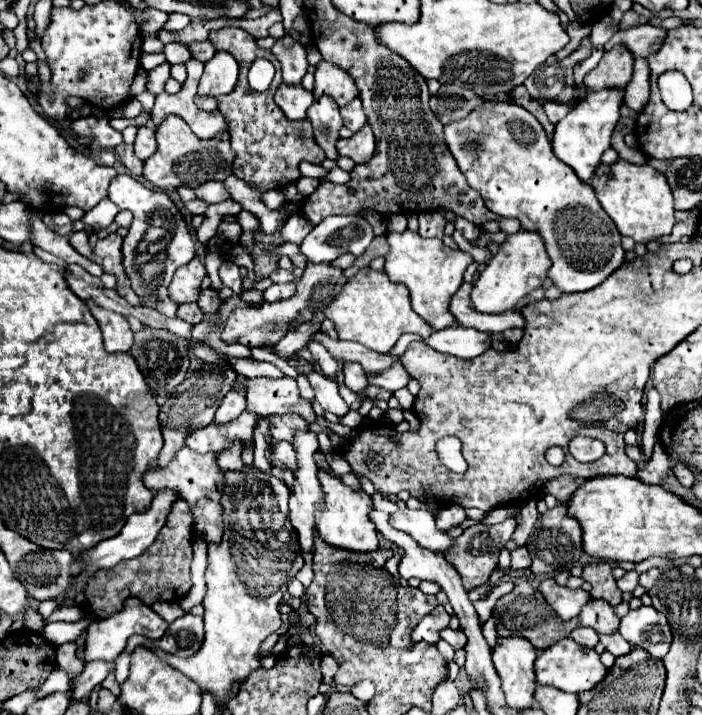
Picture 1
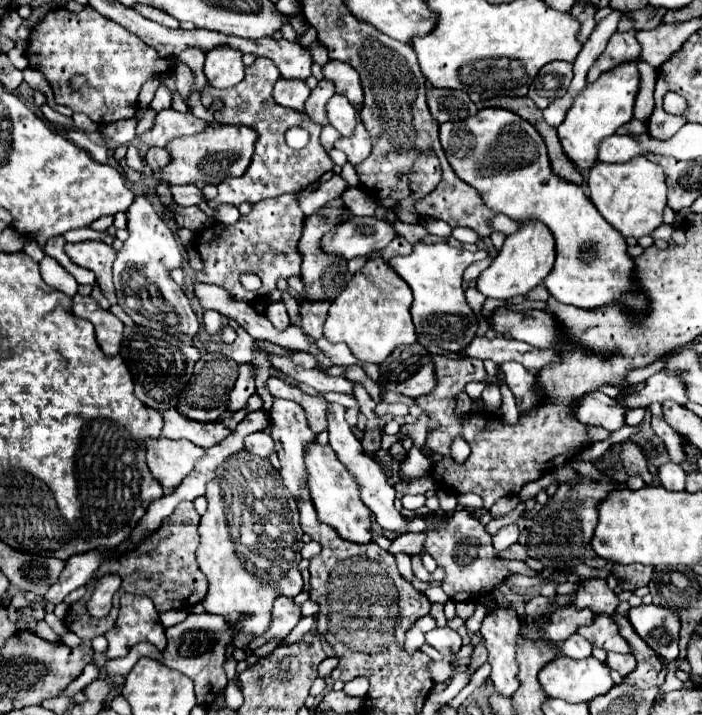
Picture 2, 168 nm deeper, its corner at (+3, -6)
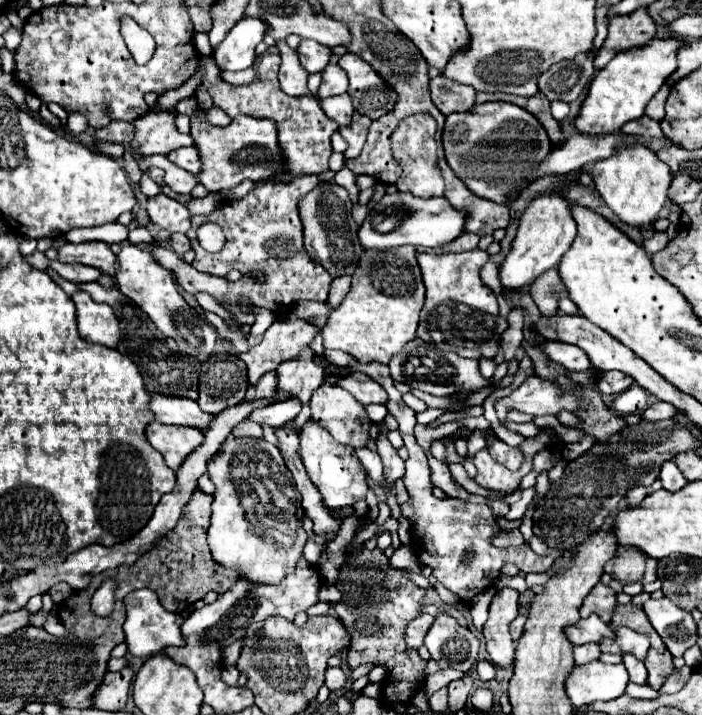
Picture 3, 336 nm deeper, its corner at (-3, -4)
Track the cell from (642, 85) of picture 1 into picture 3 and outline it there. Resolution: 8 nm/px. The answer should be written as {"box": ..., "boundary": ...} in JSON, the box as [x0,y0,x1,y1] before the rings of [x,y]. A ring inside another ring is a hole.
{"box":[645,84,669,120],"boundary":[[[663,84],[661,86],[661,90],[651,98],[651,102],[647,104],[647,108],[645,108],[645,114],[649,116],[649,118],[653,118],[653,120],[661,120],[663,116],[665,116],[665,100],[667,100],[667,96],[669,96],[669,84]]]}

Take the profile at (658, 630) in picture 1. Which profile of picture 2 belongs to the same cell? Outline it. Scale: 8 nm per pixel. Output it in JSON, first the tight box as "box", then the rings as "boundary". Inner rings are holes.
{"box":[627,604,679,662],"boundary":[[[641,604],[631,608],[627,618],[647,646],[653,648],[665,662],[679,656],[679,618],[675,618],[671,610],[663,610],[663,606],[655,604]]]}

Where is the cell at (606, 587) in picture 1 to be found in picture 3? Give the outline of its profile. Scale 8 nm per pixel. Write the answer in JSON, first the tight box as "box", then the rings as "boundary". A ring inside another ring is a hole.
{"box":[581,584,615,622],"boundary":[[[597,584],[593,588],[593,592],[589,592],[589,596],[585,598],[583,606],[581,606],[581,618],[587,618],[591,614],[597,614],[603,622],[609,622],[611,616],[613,616],[613,610],[615,610],[615,592],[605,586],[605,584]]]}

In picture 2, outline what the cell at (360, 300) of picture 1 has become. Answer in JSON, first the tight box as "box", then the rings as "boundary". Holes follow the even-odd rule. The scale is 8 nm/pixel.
{"box":[323,258,417,364],"boundary":[[[383,258],[367,260],[365,266],[353,274],[353,280],[347,284],[343,294],[339,294],[331,304],[323,334],[329,342],[345,342],[361,362],[381,364],[397,346],[417,342],[409,314],[411,302],[411,288],[387,266]]]}

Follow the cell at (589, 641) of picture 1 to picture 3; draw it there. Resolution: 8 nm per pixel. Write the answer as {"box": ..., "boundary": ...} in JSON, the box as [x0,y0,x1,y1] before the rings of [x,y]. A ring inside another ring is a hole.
{"box":[575,644,601,664],"boundary":[[[583,644],[583,646],[575,646],[575,664],[589,664],[593,660],[597,660],[601,654],[597,644]]]}

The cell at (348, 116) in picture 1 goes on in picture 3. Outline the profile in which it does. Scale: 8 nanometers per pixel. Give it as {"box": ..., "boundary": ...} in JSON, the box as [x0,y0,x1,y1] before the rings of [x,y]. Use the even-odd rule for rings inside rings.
{"box":[319,94,353,126],"boundary":[[[339,94],[339,96],[331,96],[325,100],[319,100],[323,112],[335,120],[339,126],[347,126],[351,122],[353,116],[353,104],[351,98],[347,94]]]}

